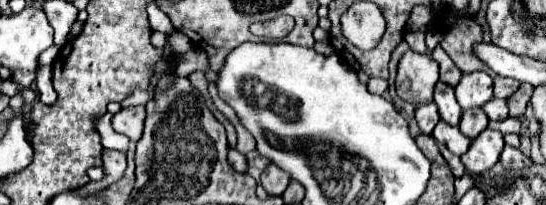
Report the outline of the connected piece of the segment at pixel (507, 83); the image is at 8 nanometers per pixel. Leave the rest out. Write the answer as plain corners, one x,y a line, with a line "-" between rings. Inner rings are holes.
492,74
492,78
494,78
494,96
496,98
508,98
520,86
520,82
516,82
514,78
502,78
498,74

